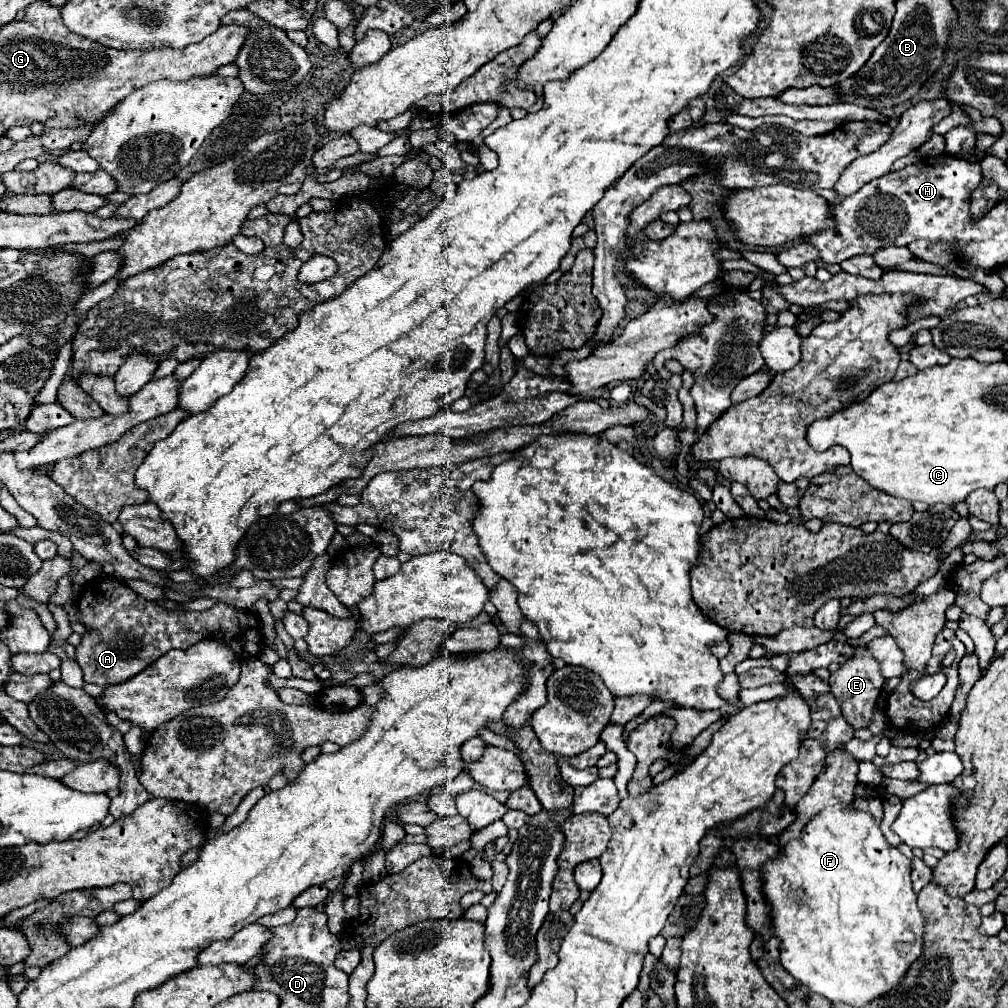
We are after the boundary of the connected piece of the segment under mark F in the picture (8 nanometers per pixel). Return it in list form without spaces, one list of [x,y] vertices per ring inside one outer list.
[[[840,804],[824,808],[804,826],[800,838],[790,840],[778,858],[762,866],[762,894],[770,904],[774,936],[780,940],[782,968],[828,1000],[864,1006],[890,992],[922,954],[924,918],[912,890],[910,860],[886,842],[868,812]]]

